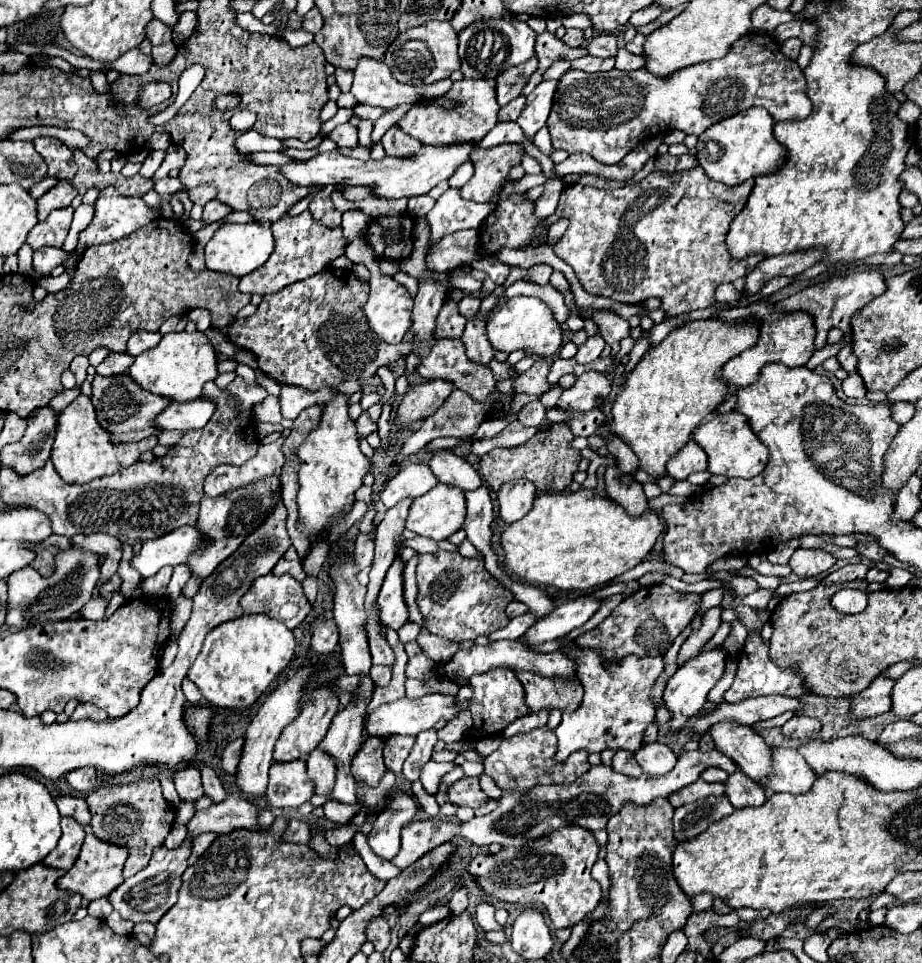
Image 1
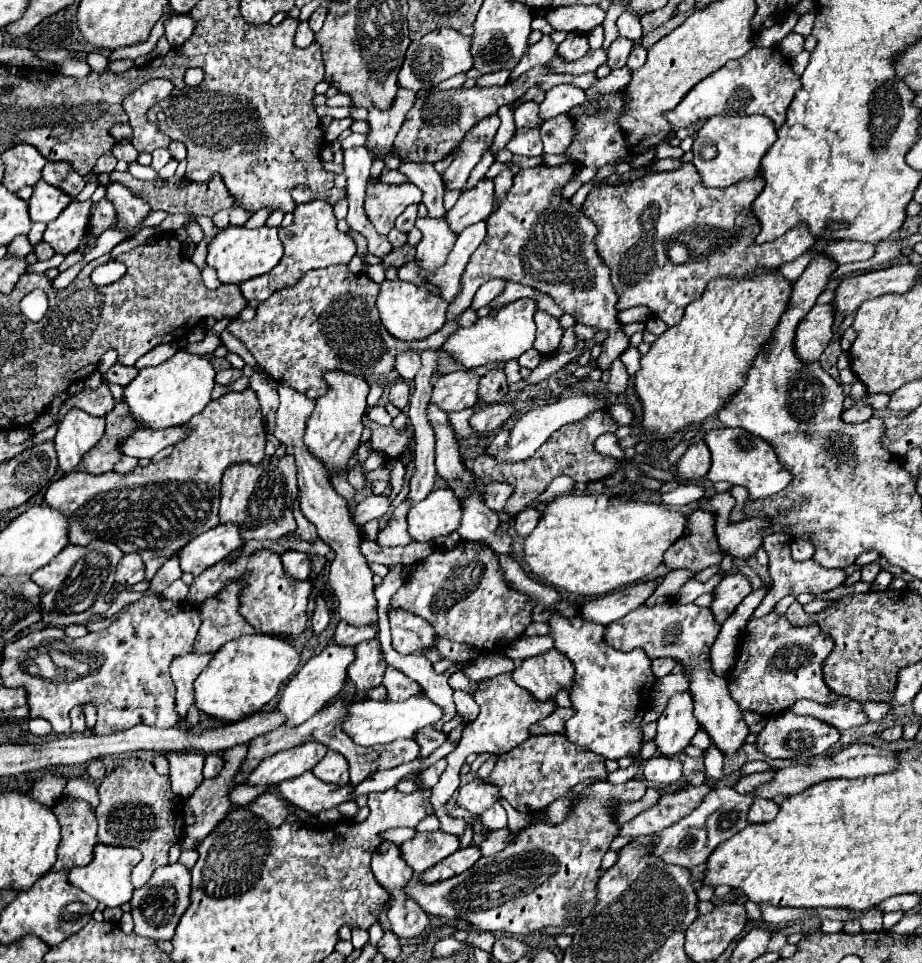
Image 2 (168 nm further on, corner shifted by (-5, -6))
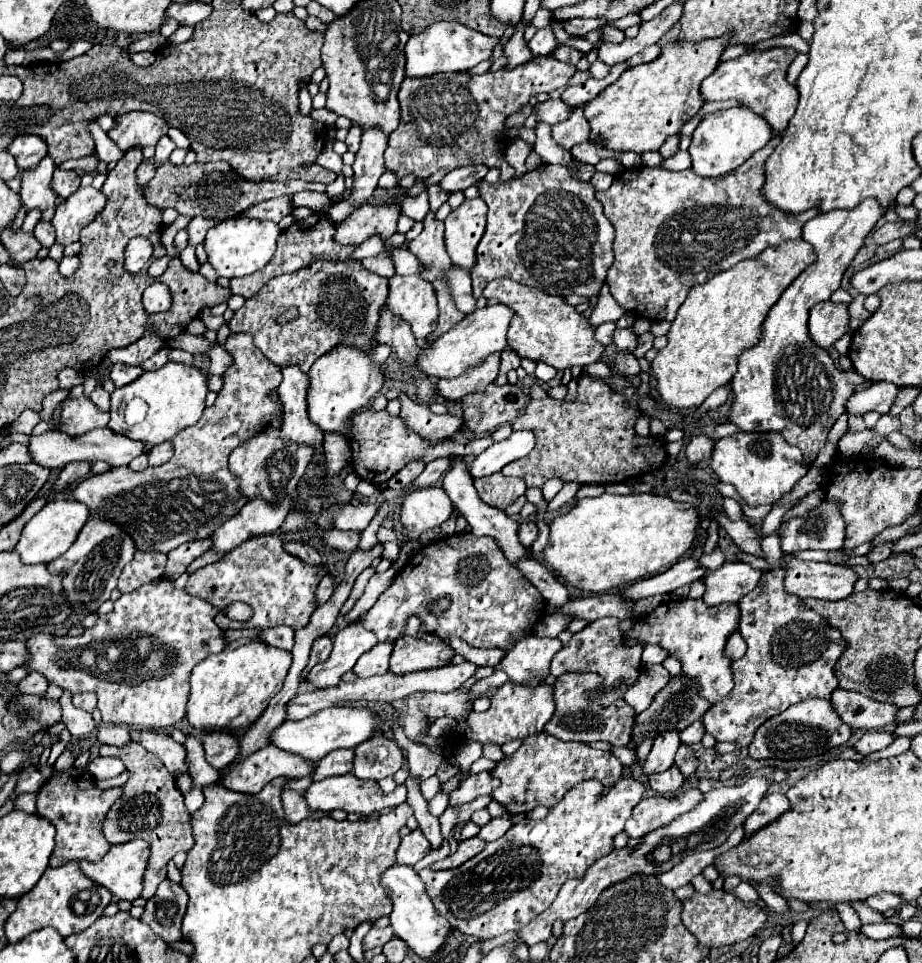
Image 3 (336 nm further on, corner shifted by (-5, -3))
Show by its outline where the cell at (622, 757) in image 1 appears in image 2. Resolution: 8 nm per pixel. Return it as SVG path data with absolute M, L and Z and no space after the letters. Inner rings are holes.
M632 778L624 784L608 784L608 782L596 782L582 790L580 802L576 804L576 810L568 816L566 822L558 826L532 826L514 842L514 846L506 846L502 852L494 856L482 856L470 870L458 874L456 878L448 878L446 882L436 882L430 886L422 886L418 882L418 876L412 876L410 882L404 886L404 892L416 900L422 910L428 914L444 916L444 918L464 918L474 928L486 930L486 932L508 932L508 934L528 934L538 928L546 926L570 926L572 918L568 916L568 906L576 906L578 922L582 922L592 908L598 904L598 880L600 880L600 862L602 856L608 852L610 842L618 834L618 826L612 820L612 808L614 802L630 802L640 800L644 796L646 782L640 778Z

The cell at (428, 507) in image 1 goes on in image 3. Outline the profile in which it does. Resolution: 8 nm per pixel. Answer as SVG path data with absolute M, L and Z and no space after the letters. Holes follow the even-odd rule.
M416 487L412 489L400 509L400 523L404 529L422 533L436 525L442 525L454 507L440 487Z

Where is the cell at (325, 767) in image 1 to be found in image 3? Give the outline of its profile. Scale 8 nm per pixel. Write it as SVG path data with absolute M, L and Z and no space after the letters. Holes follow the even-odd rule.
M342 749L342 751L332 751L330 755L322 757L312 773L314 781L322 781L326 777L334 775L346 775L352 771L352 761L354 761L354 749Z

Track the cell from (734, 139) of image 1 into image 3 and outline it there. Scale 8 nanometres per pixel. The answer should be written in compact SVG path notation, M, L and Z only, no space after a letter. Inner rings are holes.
M734 107L710 113L692 133L692 143L688 149L692 169L700 177L720 177L740 167L746 159L752 157L752 153L762 149L770 141L770 135L772 127L766 123L766 119L754 115L754 111L750 111L748 107Z

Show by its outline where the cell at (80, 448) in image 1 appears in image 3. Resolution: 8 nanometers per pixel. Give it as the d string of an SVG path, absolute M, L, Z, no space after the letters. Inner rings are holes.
M82 395L78 399L66 399L62 403L62 423L60 431L68 435L82 435L96 428L106 428L110 421L110 413L100 411L90 397Z

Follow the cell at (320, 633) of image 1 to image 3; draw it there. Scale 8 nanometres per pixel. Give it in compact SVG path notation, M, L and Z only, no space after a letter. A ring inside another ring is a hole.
M462 533L424 545L412 557L412 561L404 565L404 569L396 575L392 585L378 597L378 601L362 617L362 621L370 631L376 633L378 641L394 643L398 637L404 635L408 617L416 615L424 633L434 633L440 639L456 635L462 637L470 647L508 651L516 643L516 639L522 639L532 633L532 627L544 617L542 607L544 603L540 591L514 565L506 563L506 557L502 555L502 551L498 551L494 539Z

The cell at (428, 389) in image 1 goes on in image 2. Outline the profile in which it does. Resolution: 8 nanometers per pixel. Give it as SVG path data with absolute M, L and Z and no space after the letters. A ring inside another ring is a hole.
M450 372L434 382L430 402L444 412L458 412L478 404L478 378L468 372Z

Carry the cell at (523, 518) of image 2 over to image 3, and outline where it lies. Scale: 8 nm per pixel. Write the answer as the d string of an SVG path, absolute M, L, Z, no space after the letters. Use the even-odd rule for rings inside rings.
M524 521L524 523L520 523L518 537L520 537L520 543L522 543L524 547L530 547L530 545L536 541L536 537L538 537L538 527L536 527L536 523L534 523L534 521Z

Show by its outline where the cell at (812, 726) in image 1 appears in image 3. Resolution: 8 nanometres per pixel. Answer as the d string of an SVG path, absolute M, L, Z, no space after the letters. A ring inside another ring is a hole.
M804 699L784 713L776 715L762 723L756 731L754 741L748 747L748 755L752 759L808 759L814 755L822 755L828 749L844 745L852 735L852 729L838 717L830 699Z

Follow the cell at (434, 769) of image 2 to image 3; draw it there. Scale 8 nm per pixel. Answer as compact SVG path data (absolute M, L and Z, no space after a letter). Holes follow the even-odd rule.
M434 775L434 777L426 779L426 781L422 781L422 783L420 783L420 791L422 791L424 799L430 801L430 799L440 791L440 781L438 781L438 777Z

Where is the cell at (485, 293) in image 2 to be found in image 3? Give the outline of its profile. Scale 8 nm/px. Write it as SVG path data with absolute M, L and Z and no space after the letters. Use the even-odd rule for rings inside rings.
M510 279L490 281L484 289L484 297L496 297L514 311L514 317L518 320L513 320L514 324L510 324L506 339L508 349L518 353L518 357L532 359L536 363L542 361L546 365L552 365L556 371L564 371L566 367L574 365L586 367L602 359L604 345L594 339L594 325L590 325L588 317L578 313L562 297L548 295Z

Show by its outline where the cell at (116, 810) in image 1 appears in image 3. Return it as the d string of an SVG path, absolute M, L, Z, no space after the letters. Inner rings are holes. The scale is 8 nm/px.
M128 743L124 747L102 745L102 757L118 757L130 771L130 779L124 785L122 797L114 803L108 811L104 821L104 835L110 843L128 843L134 837L140 837L150 843L150 867L146 869L144 891L142 897L150 899L158 885L166 879L166 865L178 851L190 851L194 847L194 833L192 833L192 815L184 805L184 795L176 787L174 775L164 767L164 763L150 751L146 751L138 743ZM142 803L148 803L142 811Z

